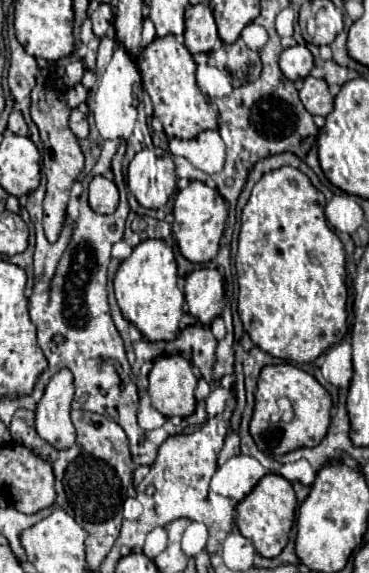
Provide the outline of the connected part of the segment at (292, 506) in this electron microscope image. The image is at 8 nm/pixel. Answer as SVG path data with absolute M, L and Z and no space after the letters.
M278 473L264 475L258 485L238 503L236 507L236 527L238 531L248 537L256 551L262 557L278 557L288 543L288 535L294 525L294 511L296 511L296 495L292 483Z

